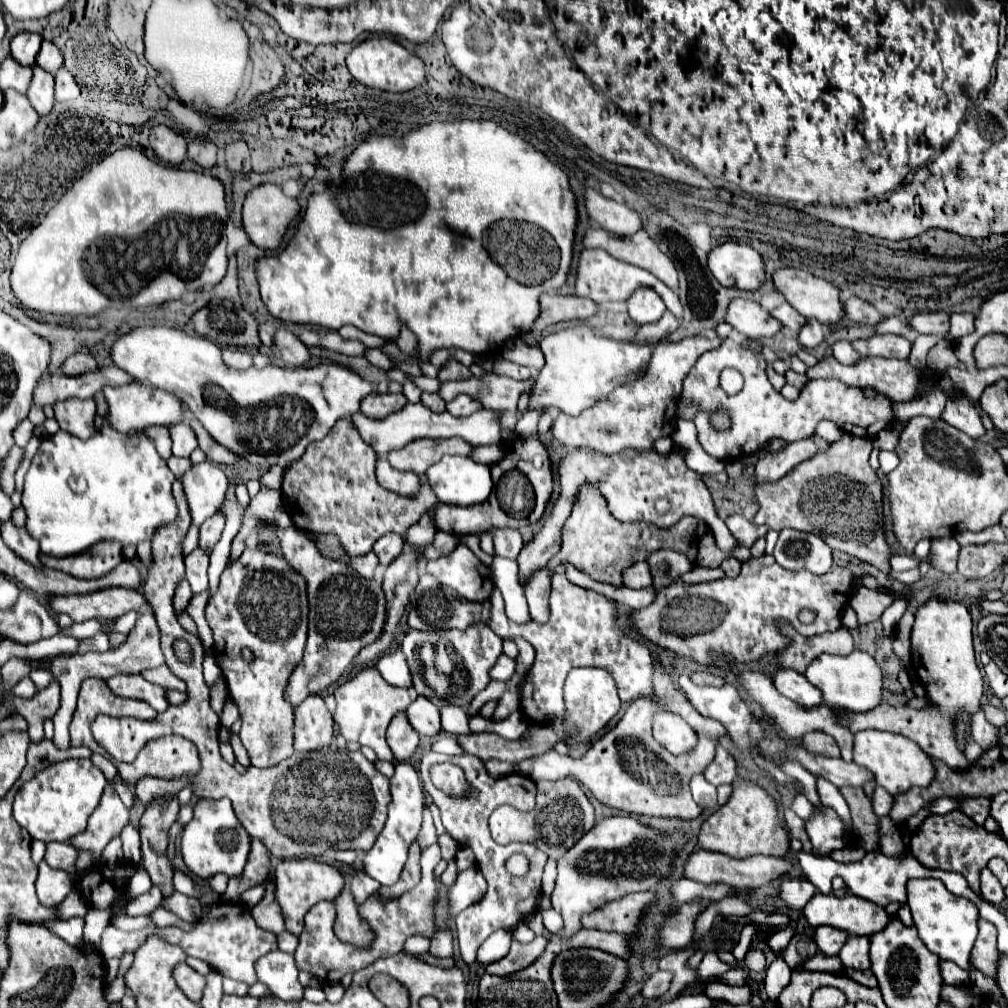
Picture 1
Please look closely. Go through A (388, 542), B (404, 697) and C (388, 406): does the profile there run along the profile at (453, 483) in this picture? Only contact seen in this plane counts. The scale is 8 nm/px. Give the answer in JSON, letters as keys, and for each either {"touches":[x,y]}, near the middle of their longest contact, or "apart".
{"A":"apart","B":"apart","C":"apart"}

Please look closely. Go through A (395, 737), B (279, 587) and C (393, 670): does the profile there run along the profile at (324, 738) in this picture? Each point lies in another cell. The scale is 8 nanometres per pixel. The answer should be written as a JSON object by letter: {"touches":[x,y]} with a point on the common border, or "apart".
{"A":"apart","B":{"touches":[293,731]},"C":"apart"}

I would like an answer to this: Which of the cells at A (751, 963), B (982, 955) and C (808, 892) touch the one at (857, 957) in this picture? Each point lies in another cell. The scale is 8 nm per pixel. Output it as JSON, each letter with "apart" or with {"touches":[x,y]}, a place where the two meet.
{"A":"apart","B":"apart","C":"apart"}

